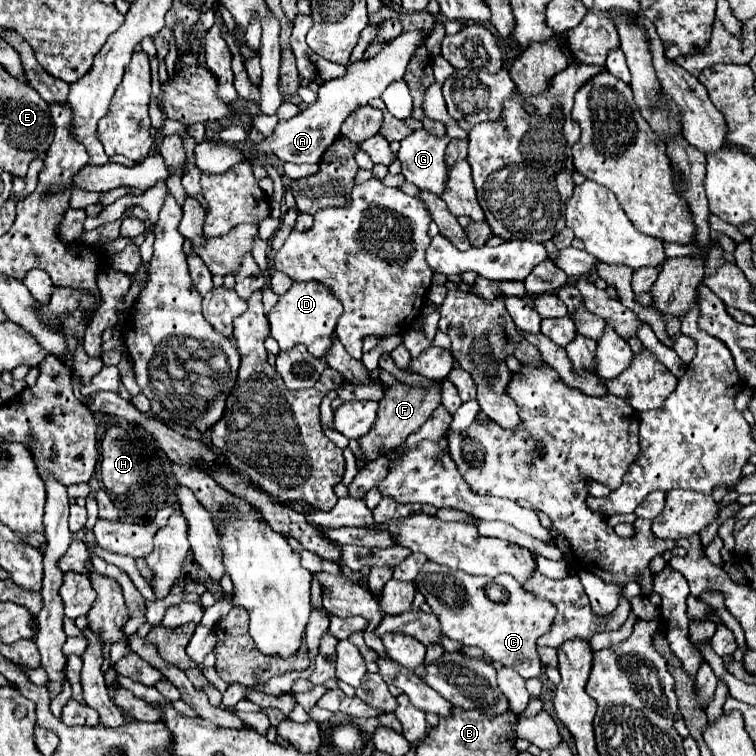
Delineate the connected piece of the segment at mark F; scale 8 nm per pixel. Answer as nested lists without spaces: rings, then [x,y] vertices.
[[[396,384],[392,386],[386,396],[380,400],[380,408],[378,408],[378,418],[374,422],[374,428],[362,436],[358,440],[362,456],[366,458],[366,462],[372,462],[380,456],[380,448],[398,448],[400,444],[404,444],[404,440],[408,438],[408,434],[416,432],[430,416],[432,412],[440,406],[440,386],[432,386],[432,388],[410,388],[406,384]]]

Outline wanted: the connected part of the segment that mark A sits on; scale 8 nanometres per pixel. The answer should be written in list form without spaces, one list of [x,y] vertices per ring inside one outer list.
[[[404,32],[398,38],[390,40],[384,50],[380,54],[376,54],[370,60],[360,60],[352,66],[348,66],[346,76],[324,82],[318,90],[318,102],[308,104],[308,108],[304,108],[298,116],[294,116],[288,122],[280,122],[276,132],[272,136],[268,136],[262,144],[258,144],[252,152],[252,156],[260,156],[260,154],[276,154],[282,162],[308,162],[308,164],[316,164],[322,160],[328,144],[332,144],[332,140],[338,136],[340,132],[340,124],[346,120],[346,116],[350,116],[358,106],[368,104],[374,98],[380,98],[380,94],[396,80],[400,80],[406,72],[406,66],[410,62],[412,52],[418,48],[418,44],[422,42],[424,34],[422,32]]]

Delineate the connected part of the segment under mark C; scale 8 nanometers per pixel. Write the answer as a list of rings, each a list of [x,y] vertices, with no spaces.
[[[426,562],[416,576],[420,592],[436,614],[442,634],[464,646],[478,646],[494,662],[516,670],[524,680],[542,674],[542,662],[536,652],[536,640],[548,632],[556,616],[556,608],[542,598],[526,592],[512,576],[502,574],[494,580],[484,576],[468,576],[452,572],[434,562]]]

